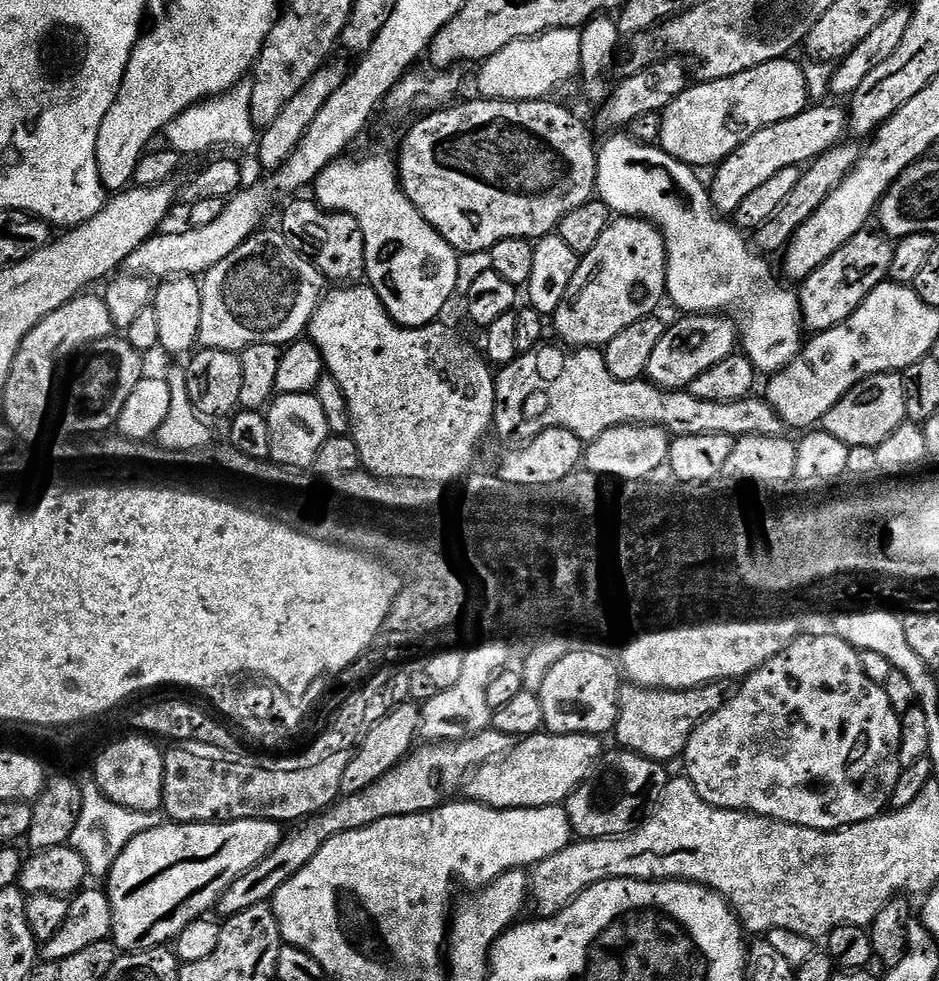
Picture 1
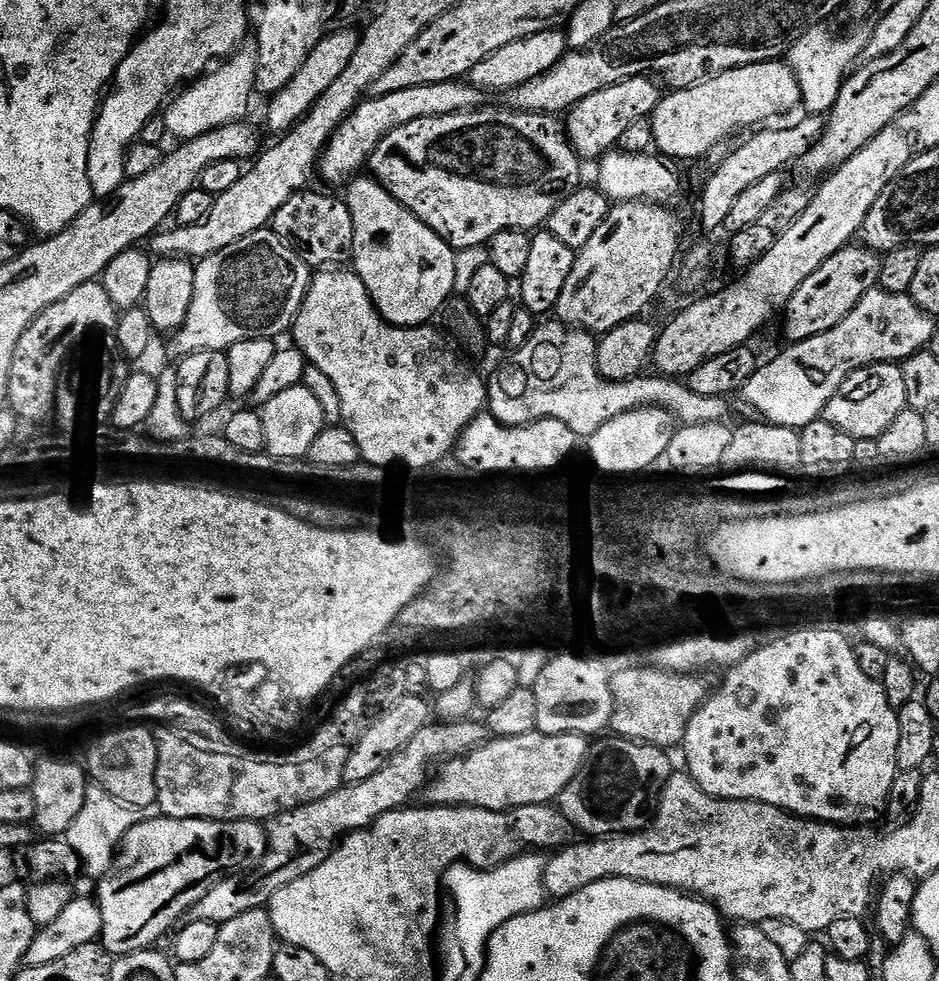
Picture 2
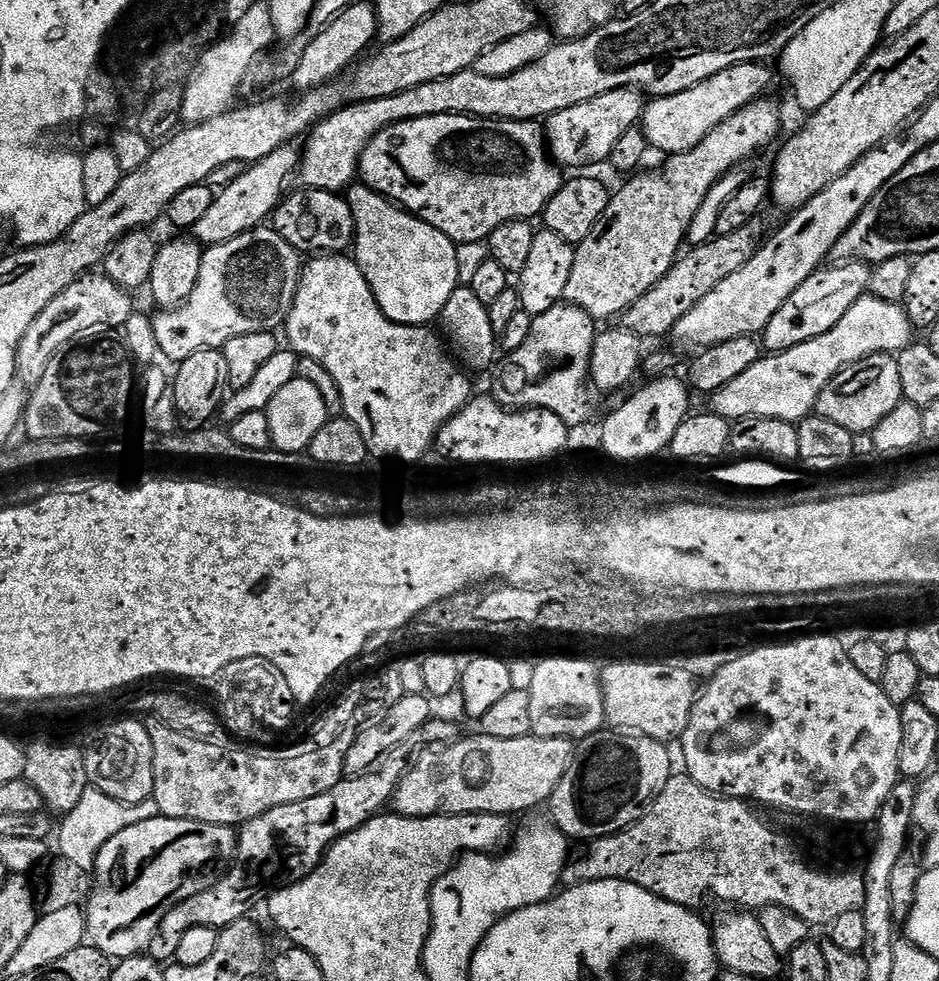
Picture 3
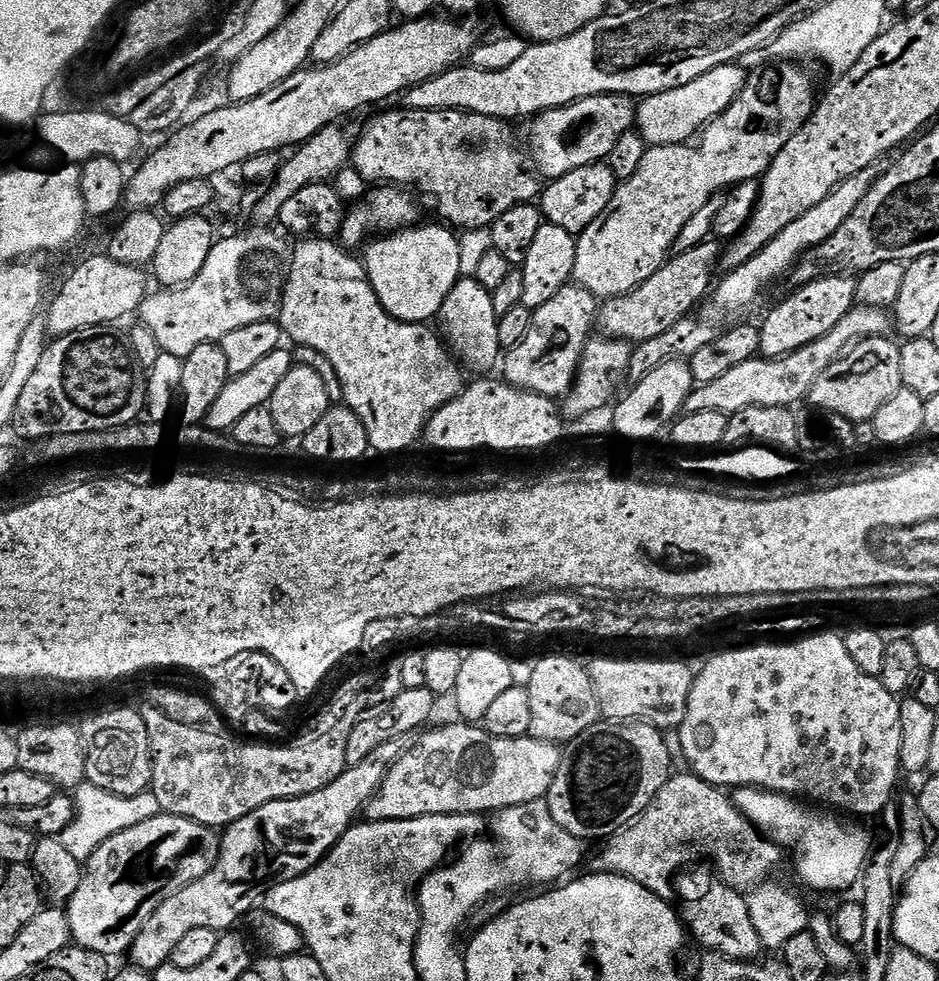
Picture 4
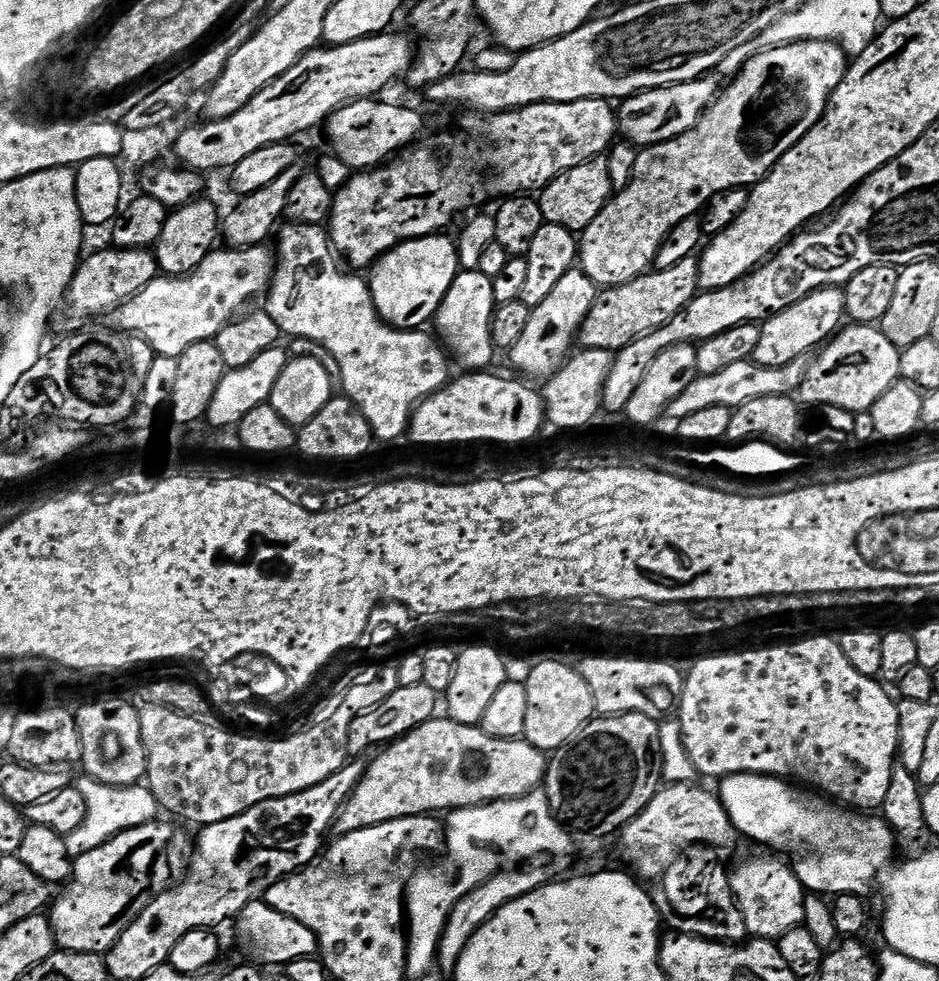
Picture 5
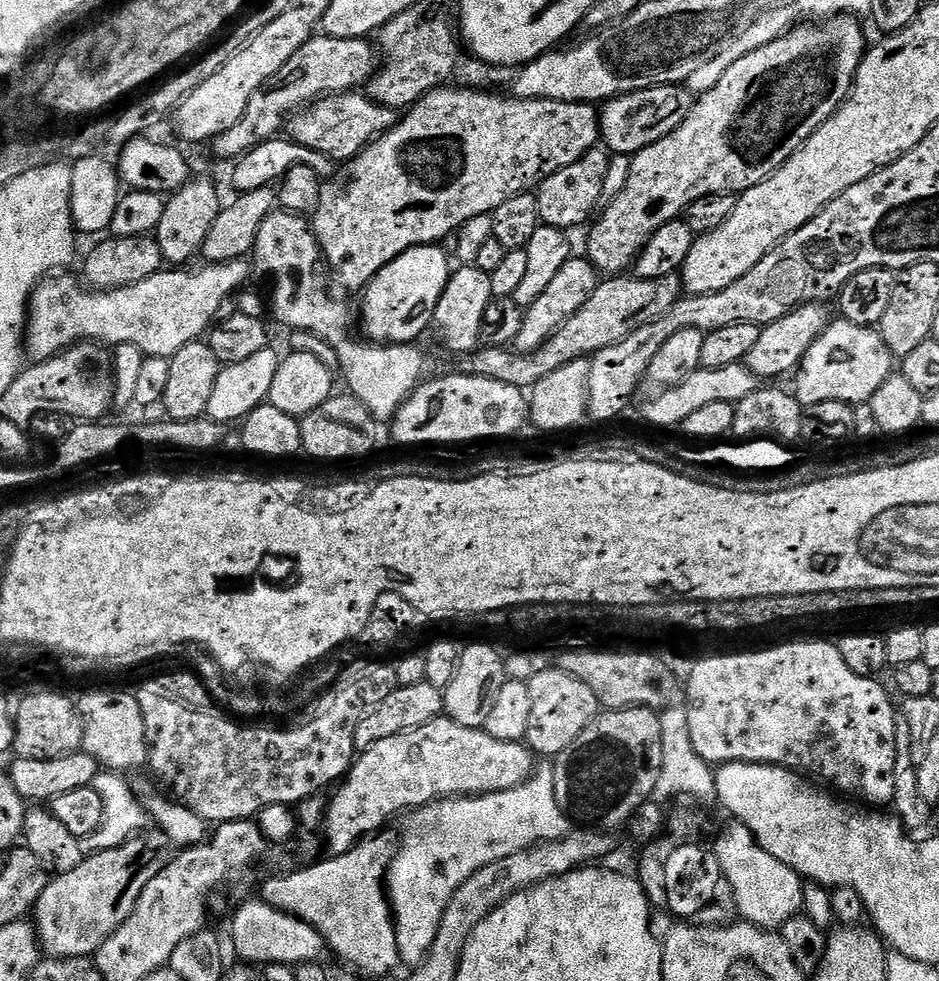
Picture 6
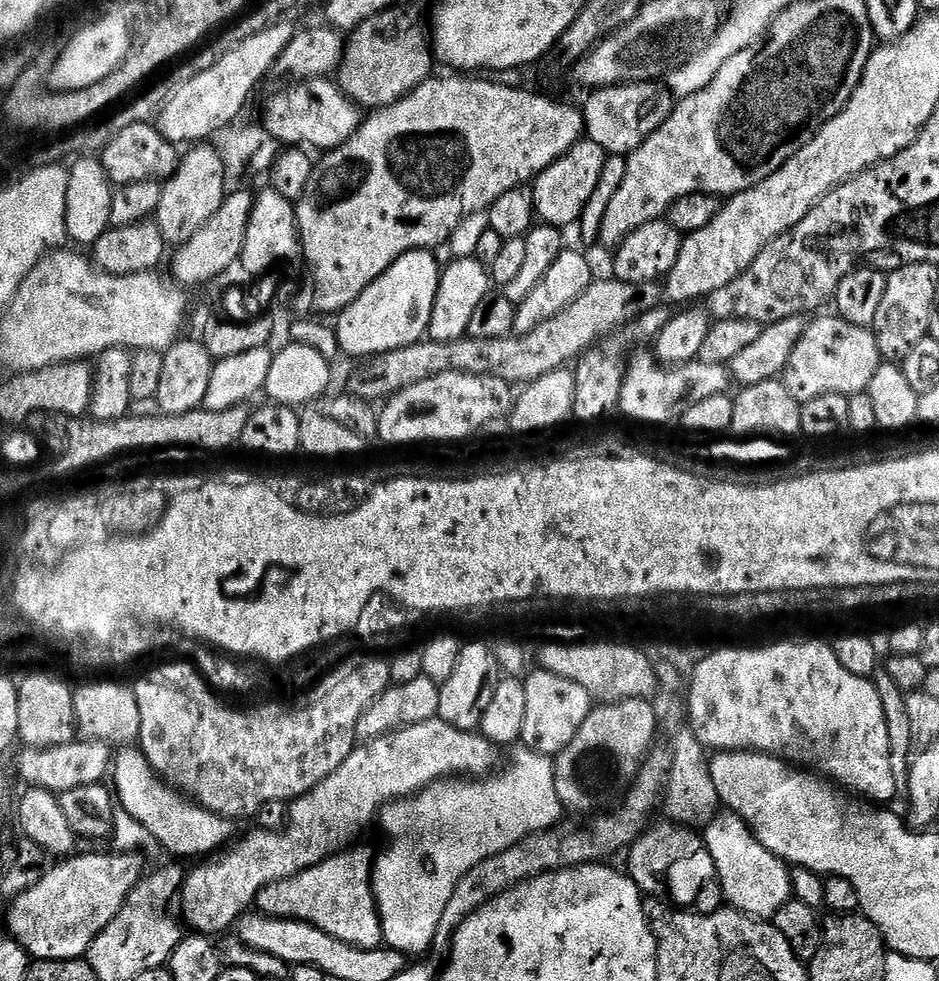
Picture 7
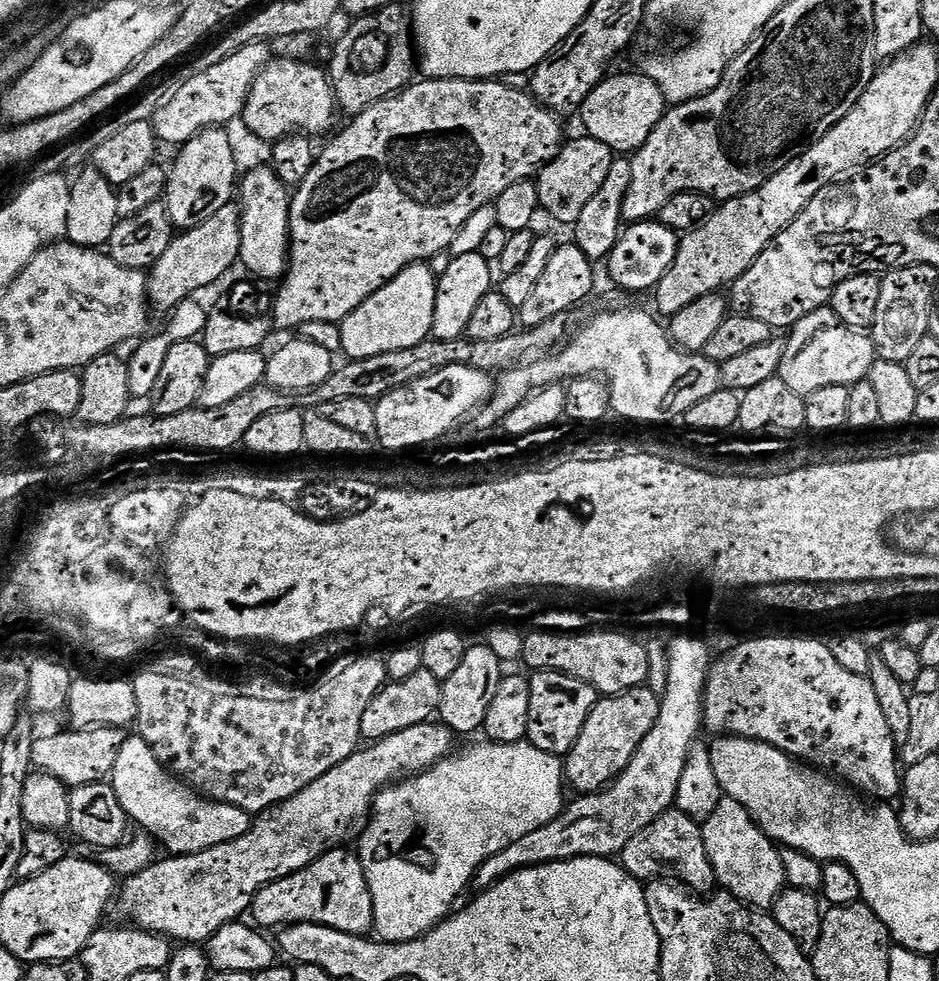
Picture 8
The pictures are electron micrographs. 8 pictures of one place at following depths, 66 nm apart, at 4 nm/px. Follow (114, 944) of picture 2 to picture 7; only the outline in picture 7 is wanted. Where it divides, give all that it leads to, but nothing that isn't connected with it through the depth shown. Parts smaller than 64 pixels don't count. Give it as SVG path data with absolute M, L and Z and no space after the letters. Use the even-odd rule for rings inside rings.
M138 851L114 856L103 856L100 852L80 855L53 863L38 883L11 901L6 931L28 951L33 961L81 959L90 942L114 922L128 895L146 875L146 860Z

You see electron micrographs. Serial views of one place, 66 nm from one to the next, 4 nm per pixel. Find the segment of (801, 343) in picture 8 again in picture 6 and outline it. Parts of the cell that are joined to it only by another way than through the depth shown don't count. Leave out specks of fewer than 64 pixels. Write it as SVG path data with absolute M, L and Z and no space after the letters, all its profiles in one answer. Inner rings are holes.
M843 318L833 319L806 350L800 367L794 373L796 401L801 406L818 402L846 402L853 406L867 404L878 391L878 386L893 375L892 363L892 351L886 342L882 342L876 328L858 326Z

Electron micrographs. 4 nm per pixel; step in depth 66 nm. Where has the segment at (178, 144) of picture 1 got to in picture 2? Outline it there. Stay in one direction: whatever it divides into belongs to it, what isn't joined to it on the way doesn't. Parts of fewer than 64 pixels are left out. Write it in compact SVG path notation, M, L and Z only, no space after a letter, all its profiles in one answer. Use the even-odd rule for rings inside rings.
M241 47L219 66L213 67L203 78L189 83L183 92L184 120L171 121L170 124L171 135L176 135L177 141L196 140L199 136L210 134L227 124L243 121L247 117L244 115L248 112L248 103L256 92L255 47Z

